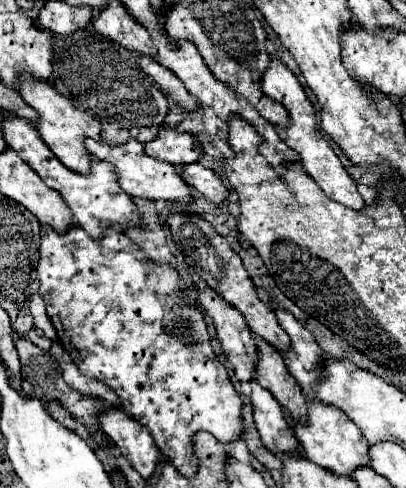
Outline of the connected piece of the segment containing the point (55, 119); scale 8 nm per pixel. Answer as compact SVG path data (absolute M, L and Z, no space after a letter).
M23 78L19 82L19 92L23 96L23 100L37 110L39 114L39 122L37 122L37 130L41 134L41 138L45 140L45 144L51 148L51 152L73 172L77 174L89 174L91 172L91 154L85 148L85 140L93 138L97 142L101 140L101 124L97 118L89 116L83 110L77 110L73 106L73 102L69 98L63 98L53 86L49 86L47 82L39 82L39 80L31 80L31 78Z

